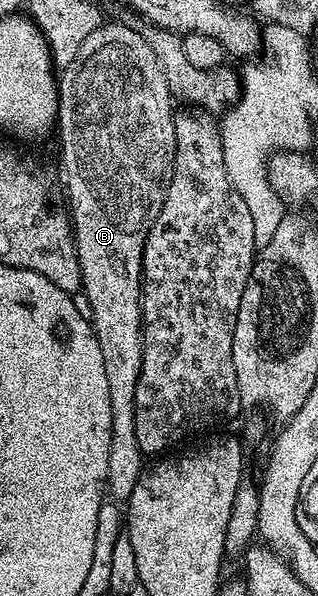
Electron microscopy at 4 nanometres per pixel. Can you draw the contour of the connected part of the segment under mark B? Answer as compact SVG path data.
M117 21L103 22L80 45L76 57L69 67L61 72L58 79L58 118L56 120L56 135L62 138L62 175L66 178L66 187L70 190L70 207L68 214L74 229L74 248L78 251L80 273L82 274L81 294L86 294L85 306L88 308L90 326L94 328L94 335L100 341L100 353L104 353L104 377L108 377L108 401L112 405L112 437L108 449L108 473L106 474L106 489L109 498L114 501L129 500L132 489L136 489L138 478L144 470L144 456L140 445L136 441L136 385L140 381L142 372L142 258L144 245L156 217L160 217L160 209L168 197L168 189L173 177L178 154L178 132L174 129L176 114L175 100L168 89L168 81L162 72L160 61L156 61L156 53L152 53L152 45L144 41L140 31L128 29L123 23Z

